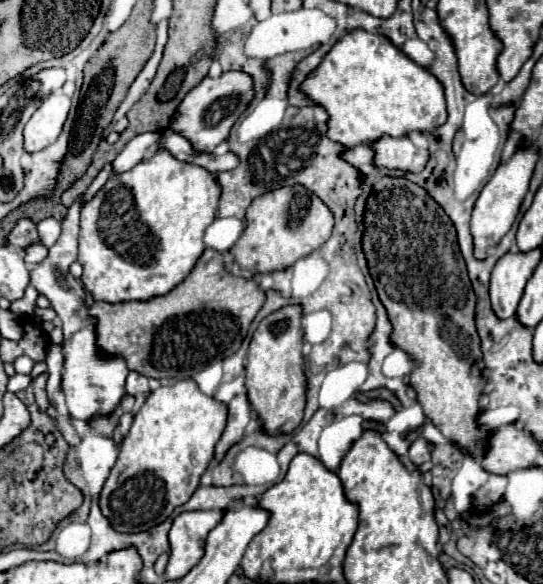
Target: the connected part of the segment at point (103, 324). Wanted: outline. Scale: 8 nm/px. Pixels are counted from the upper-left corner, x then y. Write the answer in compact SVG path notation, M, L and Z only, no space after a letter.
M207 248L191 270L191 274L171 292L149 300L133 300L119 304L93 302L89 314L97 318L97 346L101 346L105 354L121 354L129 362L131 370L149 378L185 380L203 370L207 362L233 356L239 350L243 338L247 336L249 324L261 310L263 302L265 292L259 288L259 282L255 278L231 274L223 264L223 254L213 248Z

